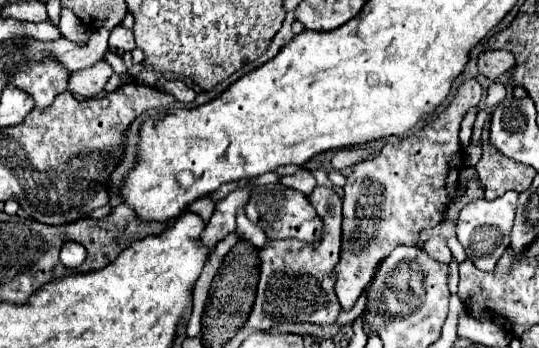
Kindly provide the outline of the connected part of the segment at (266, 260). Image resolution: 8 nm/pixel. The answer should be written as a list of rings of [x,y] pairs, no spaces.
[[[321,186],[307,196],[323,220],[321,240],[315,244],[301,240],[267,240],[271,244],[265,244],[259,250],[261,278],[255,304],[247,320],[247,324],[255,330],[271,330],[283,322],[311,322],[327,326],[333,324],[341,312],[333,290],[333,268],[339,262],[341,250],[341,198],[331,188]]]

